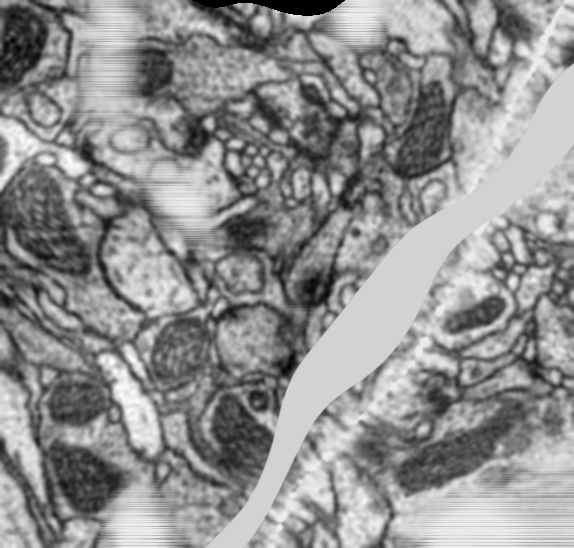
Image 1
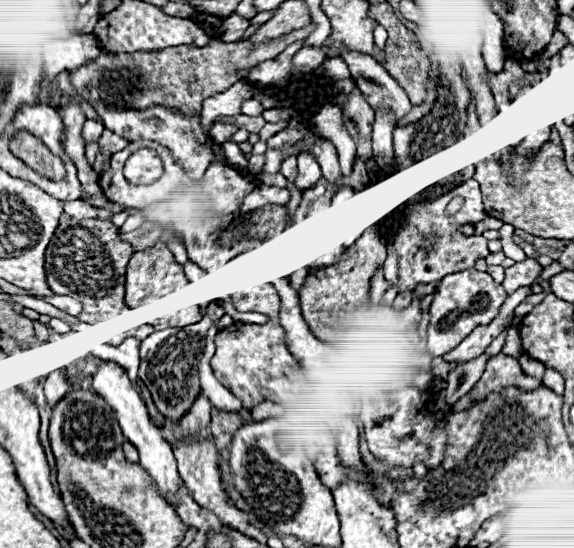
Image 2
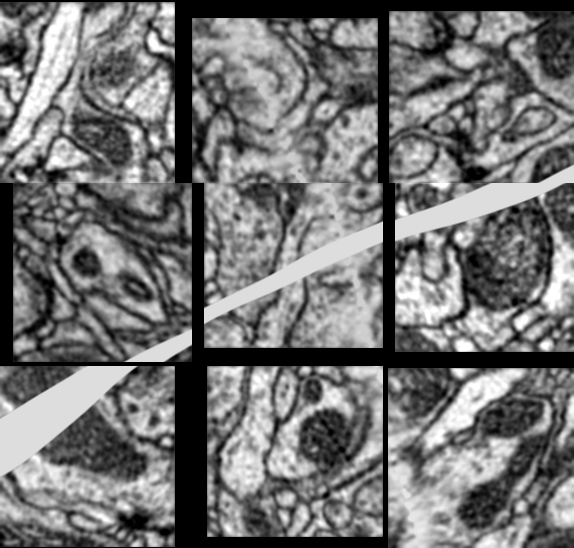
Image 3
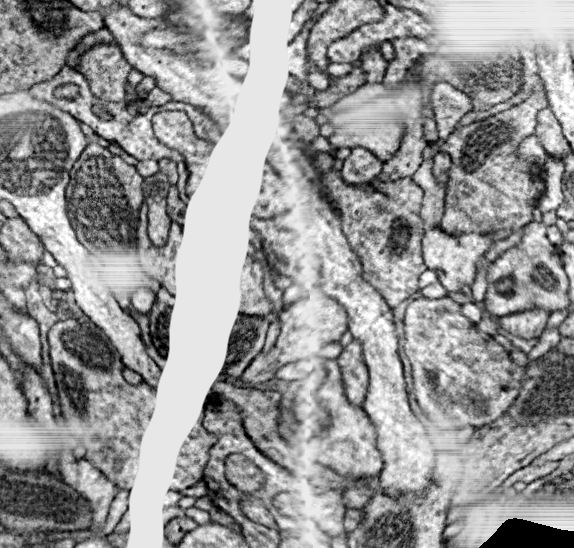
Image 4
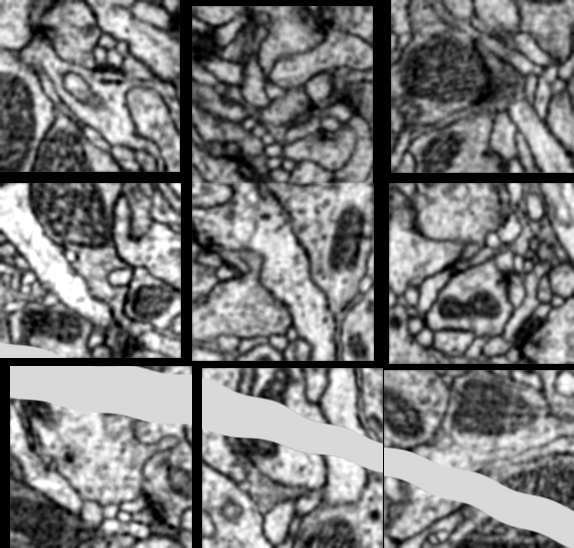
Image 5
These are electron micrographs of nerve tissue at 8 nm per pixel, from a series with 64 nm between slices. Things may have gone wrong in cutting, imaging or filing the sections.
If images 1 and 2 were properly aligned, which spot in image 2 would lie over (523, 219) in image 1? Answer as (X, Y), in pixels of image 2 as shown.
(517, 220)

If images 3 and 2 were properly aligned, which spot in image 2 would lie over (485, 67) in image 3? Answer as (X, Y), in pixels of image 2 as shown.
(65, 68)

